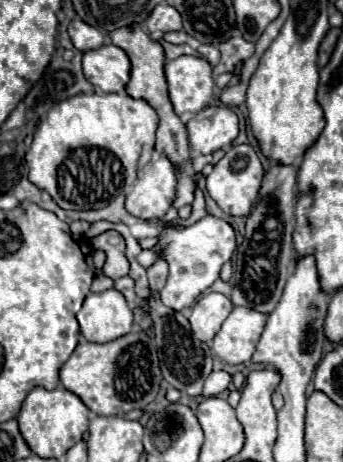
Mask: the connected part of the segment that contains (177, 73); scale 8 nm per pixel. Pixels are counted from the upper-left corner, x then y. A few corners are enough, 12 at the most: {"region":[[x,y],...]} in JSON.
{"region":[[205,58],[165,64],[175,112],[203,110],[215,92]]}

